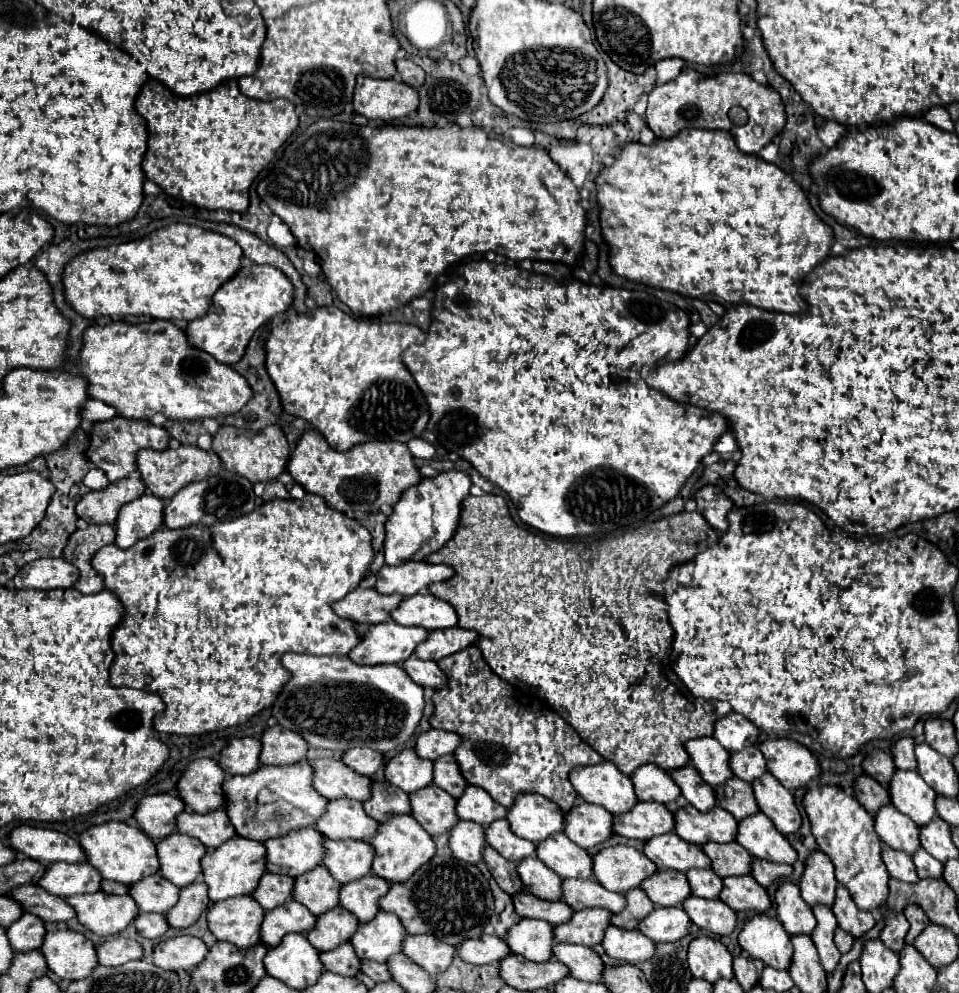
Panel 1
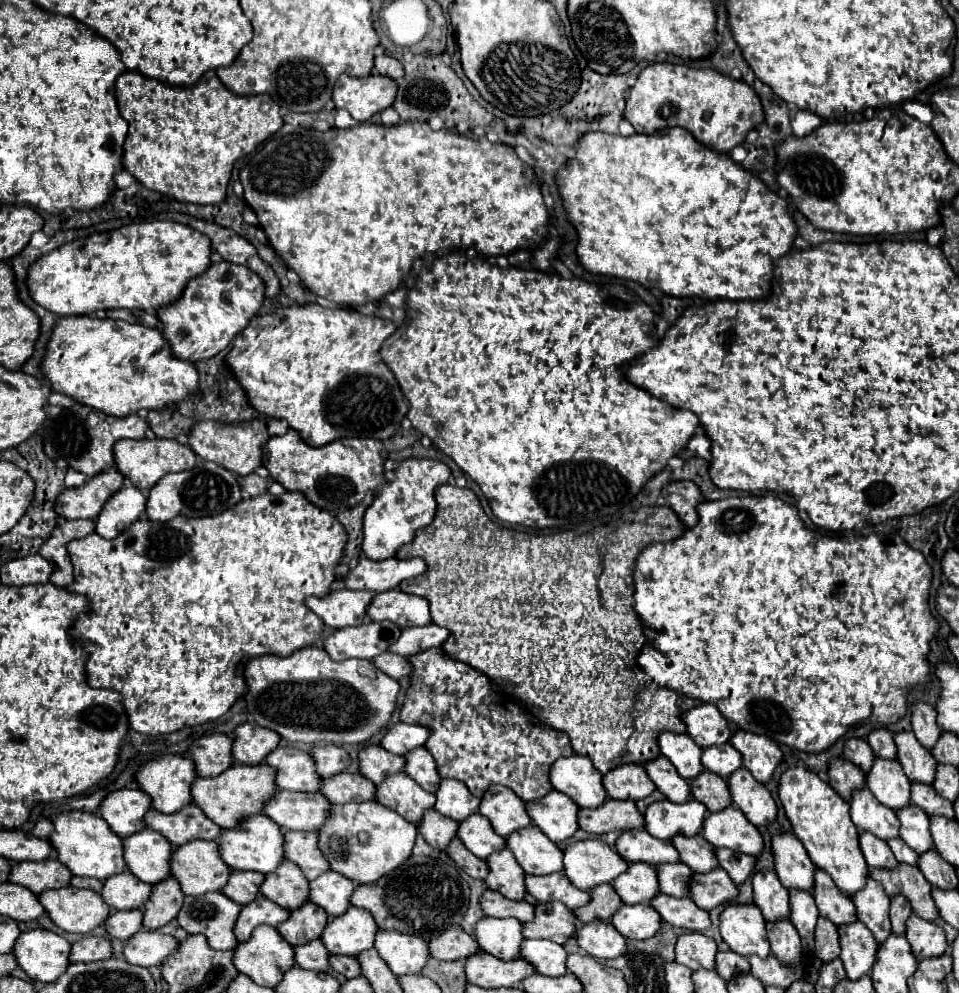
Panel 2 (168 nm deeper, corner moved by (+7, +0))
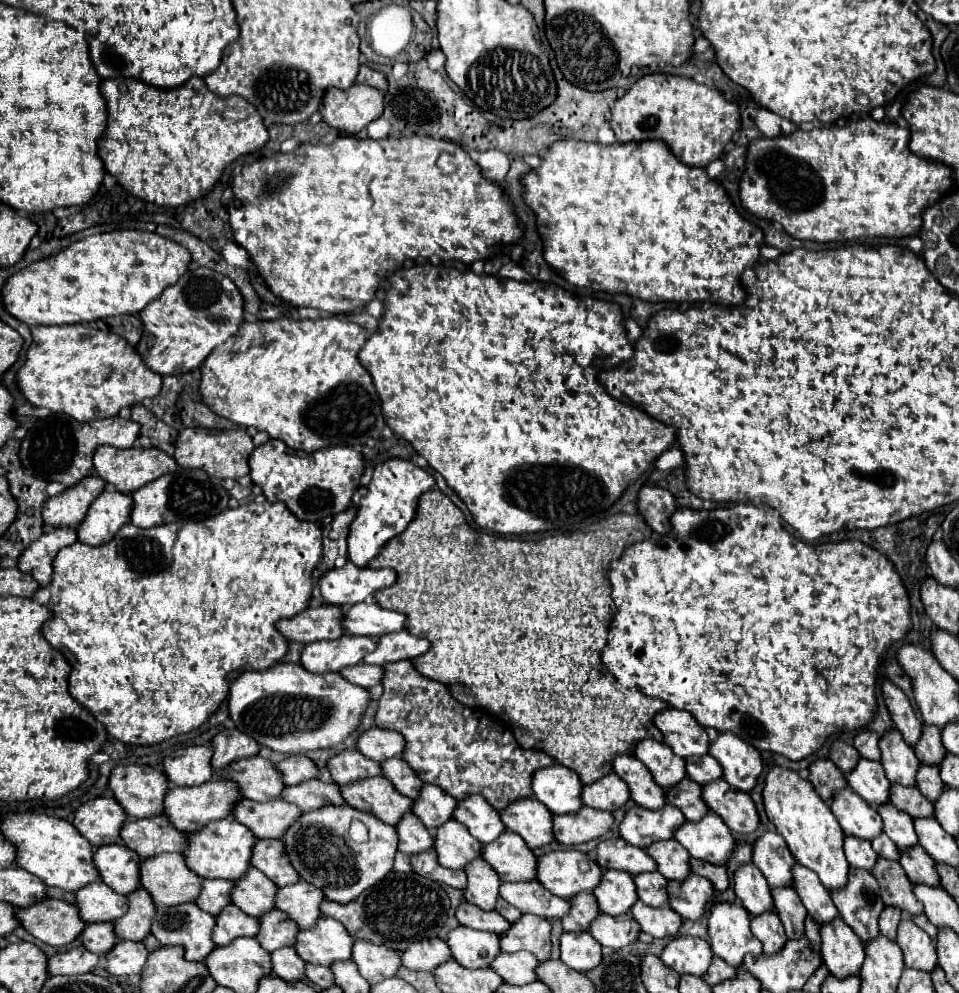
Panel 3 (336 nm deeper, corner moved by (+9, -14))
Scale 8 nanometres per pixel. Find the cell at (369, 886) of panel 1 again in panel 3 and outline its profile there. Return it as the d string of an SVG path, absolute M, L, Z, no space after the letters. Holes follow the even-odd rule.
M301 880L297 884L291 884L279 890L277 908L289 914L299 924L299 928L311 930L321 918L319 906L323 900L325 900L323 890Z

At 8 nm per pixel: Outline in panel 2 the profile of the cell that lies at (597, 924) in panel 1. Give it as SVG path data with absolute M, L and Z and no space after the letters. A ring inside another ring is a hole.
M561 902L535 904L535 918L525 924L525 938L545 938L557 944L565 944L575 936L575 914Z

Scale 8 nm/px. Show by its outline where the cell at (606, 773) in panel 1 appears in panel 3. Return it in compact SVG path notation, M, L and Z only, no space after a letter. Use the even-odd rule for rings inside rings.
M563 764L537 770L533 776L533 794L553 814L575 814L583 808L583 782L579 774Z

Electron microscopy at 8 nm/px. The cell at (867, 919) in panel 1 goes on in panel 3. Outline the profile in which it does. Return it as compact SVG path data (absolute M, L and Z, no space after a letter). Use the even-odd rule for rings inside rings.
M797 864L793 870L793 878L795 878L795 890L801 896L809 916L817 922L817 924L825 924L825 922L833 922L837 918L837 908L833 904L831 892L823 888L823 884L819 882L819 876L811 870L807 870L805 866Z

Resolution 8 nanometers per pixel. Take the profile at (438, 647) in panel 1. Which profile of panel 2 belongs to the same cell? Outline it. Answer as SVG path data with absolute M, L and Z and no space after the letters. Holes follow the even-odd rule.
M429 624L429 626L417 626L417 628L405 628L401 630L401 636L397 642L393 642L393 648L389 652L401 654L401 656L413 656L417 652L423 652L433 646L441 646L449 636L449 630Z

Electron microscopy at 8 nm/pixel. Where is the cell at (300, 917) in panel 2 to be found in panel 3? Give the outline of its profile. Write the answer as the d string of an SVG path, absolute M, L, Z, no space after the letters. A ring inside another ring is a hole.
M275 908L261 918L261 930L257 934L257 940L265 950L273 952L285 946L295 946L299 932L301 928L297 926L297 922L293 922L287 914Z

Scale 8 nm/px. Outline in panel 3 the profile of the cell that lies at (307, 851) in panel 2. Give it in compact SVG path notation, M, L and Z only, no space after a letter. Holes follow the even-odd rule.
M259 840L255 844L255 854L251 864L265 872L277 886L289 886L301 880L299 872L293 868L283 840Z

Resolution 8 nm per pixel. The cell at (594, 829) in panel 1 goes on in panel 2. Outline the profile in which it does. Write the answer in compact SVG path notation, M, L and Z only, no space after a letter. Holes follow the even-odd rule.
M557 790L549 792L547 796L543 796L539 800L527 802L529 818L553 842L567 840L579 830L577 808L579 806L573 804L573 800L569 796L565 796Z

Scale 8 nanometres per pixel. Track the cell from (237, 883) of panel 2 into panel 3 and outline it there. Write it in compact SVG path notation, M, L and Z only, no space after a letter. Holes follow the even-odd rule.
M205 880L203 894L199 894L195 904L217 916L223 912L225 906L231 904L233 888L235 888L235 882L231 880Z

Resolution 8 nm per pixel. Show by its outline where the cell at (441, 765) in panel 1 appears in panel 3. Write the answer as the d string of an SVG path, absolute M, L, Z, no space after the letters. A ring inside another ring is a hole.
M395 756L387 762L381 762L383 766L383 776L389 778L393 782L393 786L403 794L403 796L409 796L409 798L419 798L419 792L423 788L423 782L421 778L415 774L415 770L411 770L411 766L401 758L401 756Z

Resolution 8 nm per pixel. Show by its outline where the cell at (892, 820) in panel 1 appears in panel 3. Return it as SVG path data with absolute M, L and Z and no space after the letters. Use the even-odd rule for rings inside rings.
M851 788L835 792L831 810L835 812L843 832L863 840L873 840L883 832L883 820L873 806L867 806Z

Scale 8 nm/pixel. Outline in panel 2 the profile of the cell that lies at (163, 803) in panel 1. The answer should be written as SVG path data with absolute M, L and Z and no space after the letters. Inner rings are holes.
M121 788L115 792L109 792L101 806L97 808L97 814L109 824L109 828L117 836L131 836L145 828L145 812L151 808L151 798L133 788Z

